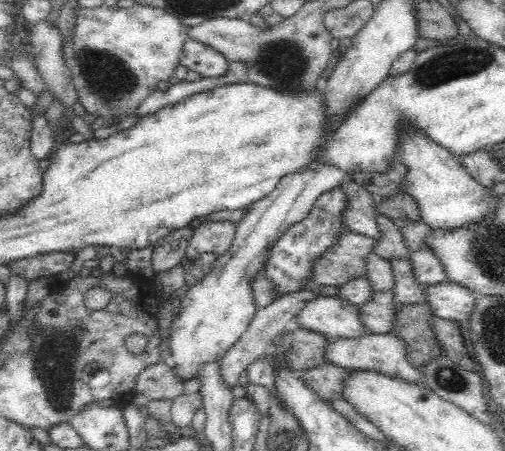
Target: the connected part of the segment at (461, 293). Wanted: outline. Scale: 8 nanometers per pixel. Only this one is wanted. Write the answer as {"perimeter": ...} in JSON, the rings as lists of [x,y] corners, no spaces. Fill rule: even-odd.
{"perimeter":[[[448,280],[435,286],[424,285],[423,288],[427,295],[427,304],[438,318],[464,322],[470,320],[472,312],[476,309],[477,298],[472,290],[461,284]]]}

